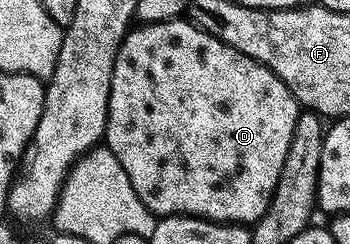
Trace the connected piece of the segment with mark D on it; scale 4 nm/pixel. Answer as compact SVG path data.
M180 19L152 25L140 24L128 32L117 51L109 91L105 145L113 151L113 155L117 155L121 167L125 167L125 175L129 175L129 183L133 183L133 191L137 191L141 203L145 203L150 213L160 218L199 217L202 221L218 221L229 225L250 227L261 219L261 215L265 215L269 207L271 196L277 187L277 179L281 175L281 167L285 163L285 155L289 151L289 143L293 139L293 127L297 123L300 112L299 100L291 94L289 87L285 87L285 83L281 83L277 75L273 75L273 71L249 59L249 55L221 43L204 29L192 25L190 21Z

